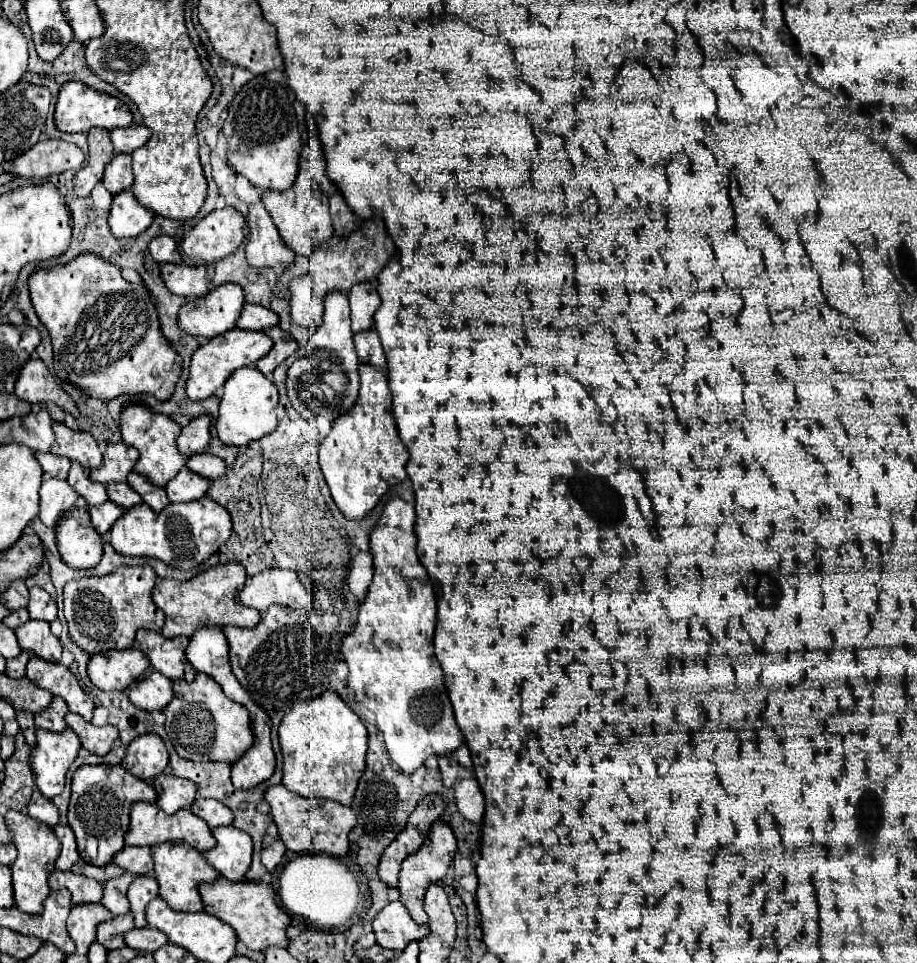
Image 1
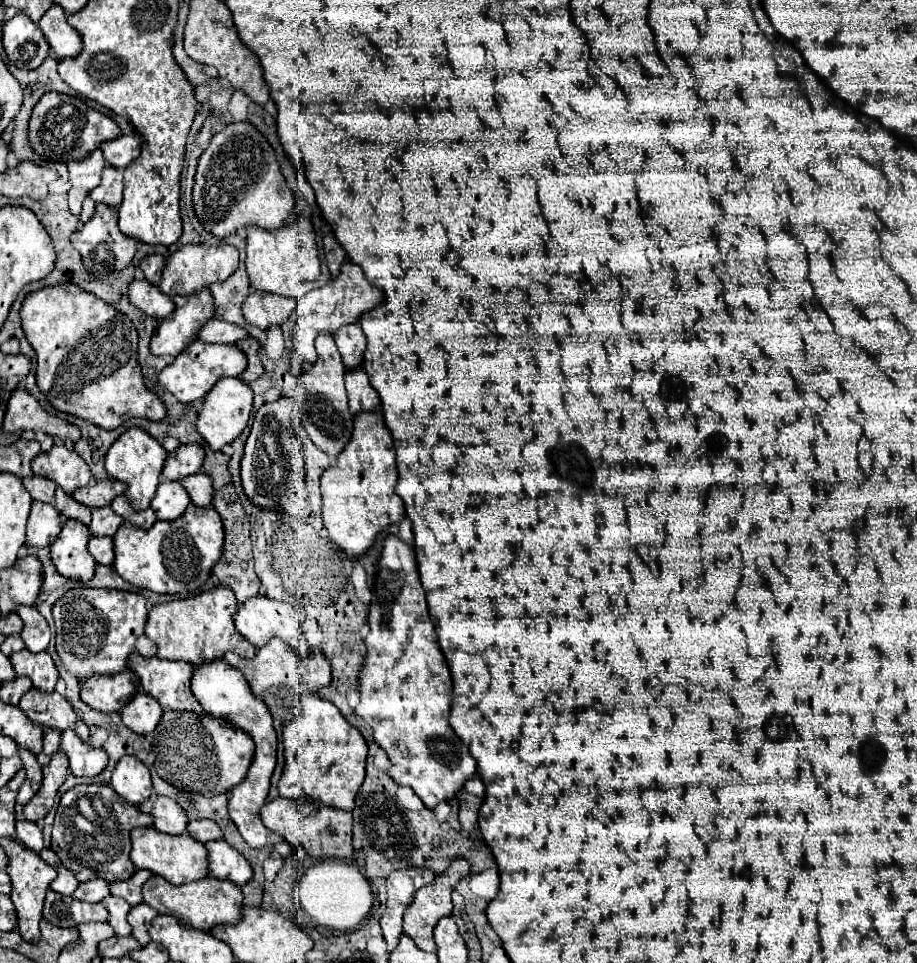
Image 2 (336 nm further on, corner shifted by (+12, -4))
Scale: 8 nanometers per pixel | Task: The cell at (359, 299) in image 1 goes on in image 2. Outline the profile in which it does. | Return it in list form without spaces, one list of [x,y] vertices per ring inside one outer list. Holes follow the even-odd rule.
[[[359,324],[339,328],[339,332],[335,334],[335,344],[343,356],[343,364],[347,370],[361,366],[363,354],[367,348],[367,340],[365,340],[365,334]]]

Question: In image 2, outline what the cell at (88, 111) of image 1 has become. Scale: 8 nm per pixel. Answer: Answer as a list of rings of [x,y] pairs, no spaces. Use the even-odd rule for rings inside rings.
[[[47,92],[35,104],[29,120],[29,142],[33,152],[45,162],[69,162],[85,158],[93,148],[99,148],[105,140],[113,140],[121,134],[119,126],[101,114],[99,110],[89,108],[79,98],[65,96],[59,92]]]

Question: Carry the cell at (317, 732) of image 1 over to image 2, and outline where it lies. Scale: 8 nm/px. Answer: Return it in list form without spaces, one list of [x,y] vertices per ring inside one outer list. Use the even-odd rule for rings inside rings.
[[[313,694],[301,696],[303,712],[297,716],[291,724],[283,730],[283,742],[285,742],[285,768],[283,776],[279,780],[279,794],[283,798],[311,798],[321,802],[323,806],[333,806],[341,810],[353,810],[355,808],[355,796],[361,788],[361,782],[365,778],[365,760],[367,760],[367,742],[361,736],[361,732],[351,726],[339,708],[323,698]]]

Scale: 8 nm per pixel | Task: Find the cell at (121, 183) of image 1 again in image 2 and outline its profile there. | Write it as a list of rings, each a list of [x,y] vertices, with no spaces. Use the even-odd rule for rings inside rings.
[[[107,166],[101,178],[101,184],[91,190],[89,194],[95,202],[109,204],[109,206],[119,206],[123,200],[123,170]]]

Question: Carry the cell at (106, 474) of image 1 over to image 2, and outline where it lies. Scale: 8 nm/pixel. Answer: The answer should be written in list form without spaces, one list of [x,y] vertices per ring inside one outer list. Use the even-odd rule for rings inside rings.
[[[97,480],[91,482],[85,488],[79,488],[73,492],[73,500],[87,506],[87,508],[101,508],[101,506],[109,506],[111,500],[119,494],[125,492],[125,484],[123,482],[115,482],[115,480]]]

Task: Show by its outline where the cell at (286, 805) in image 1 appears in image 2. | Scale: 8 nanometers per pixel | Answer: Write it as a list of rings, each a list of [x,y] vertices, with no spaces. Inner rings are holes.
[[[275,798],[261,808],[261,820],[271,830],[283,836],[287,842],[297,846],[297,842],[307,850],[313,858],[351,858],[353,856],[353,814],[347,810],[337,810],[331,806],[319,806],[317,802],[305,800],[289,800],[289,798]]]

